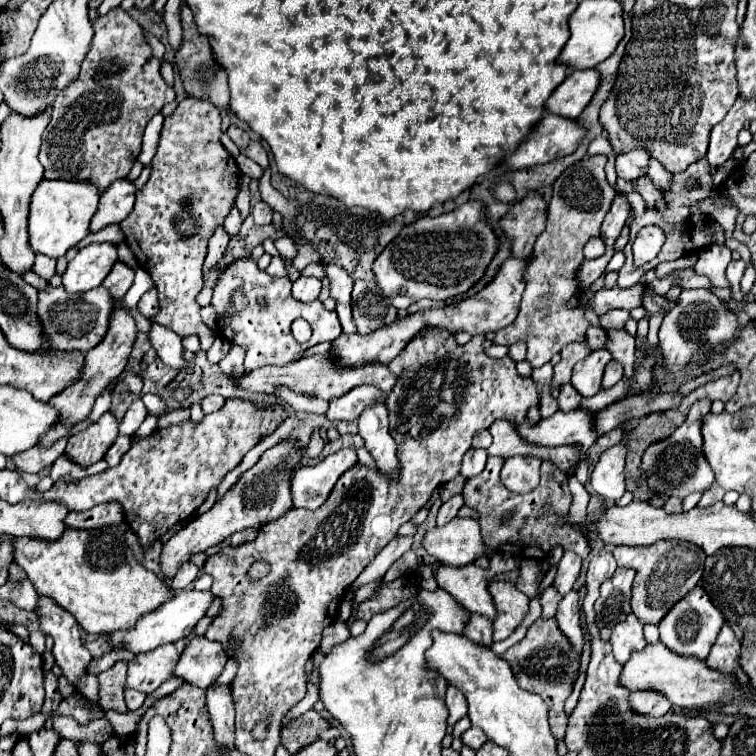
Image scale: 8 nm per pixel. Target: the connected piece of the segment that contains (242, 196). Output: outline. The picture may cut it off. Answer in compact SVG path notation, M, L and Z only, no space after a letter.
M247 176L241 178L241 192L239 192L237 202L235 202L235 208L239 210L239 214L241 214L243 220L245 220L247 214L249 214L249 182L251 182L251 180L249 180Z

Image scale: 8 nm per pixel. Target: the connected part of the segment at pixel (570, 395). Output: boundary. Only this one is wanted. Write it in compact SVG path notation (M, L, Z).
M565 384L561 386L561 392L559 392L559 410L563 412L569 412L569 410L575 410L581 402L581 394L573 388L573 384Z

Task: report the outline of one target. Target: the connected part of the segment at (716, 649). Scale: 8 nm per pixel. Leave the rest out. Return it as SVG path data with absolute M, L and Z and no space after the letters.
M725 624L719 632L715 646L711 648L711 654L707 658L707 666L711 670L721 672L721 674L735 674L739 656L741 656L741 642L735 638L731 626Z

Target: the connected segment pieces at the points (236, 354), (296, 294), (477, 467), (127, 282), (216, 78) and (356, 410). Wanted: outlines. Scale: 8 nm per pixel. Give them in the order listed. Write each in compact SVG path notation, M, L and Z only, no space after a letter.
M232 345L225 360L221 360L219 368L227 376L241 376L245 372L243 370L243 358L245 358L245 346Z
M301 276L299 280L293 282L293 298L295 300L313 302L313 300L317 300L319 292L321 292L321 280L319 278Z
M477 448L469 450L465 456L463 456L463 462L461 462L461 470L459 474L465 476L465 478L473 478L477 476L481 470L484 470L487 462L487 450L484 448Z
M117 262L113 266L113 270L109 272L109 276L105 278L103 286L109 290L109 294L113 296L113 300L121 302L123 296L125 296L125 292L131 288L131 284L133 284L133 268L129 268L123 262Z
M185 4L181 6L181 22L183 22L183 44L181 44L179 52L175 54L175 60L177 60L179 72L181 72L181 78L183 78L183 84L185 84L185 92L193 98L207 98L217 108L225 108L229 104L227 72L215 62L215 58L211 54L211 48L209 48L209 40L197 32L193 14Z
M375 386L353 388L353 392L347 392L345 396L329 402L327 418L329 420L359 420L361 412L367 406L373 406L375 402L385 404L385 400L387 400L387 394Z

